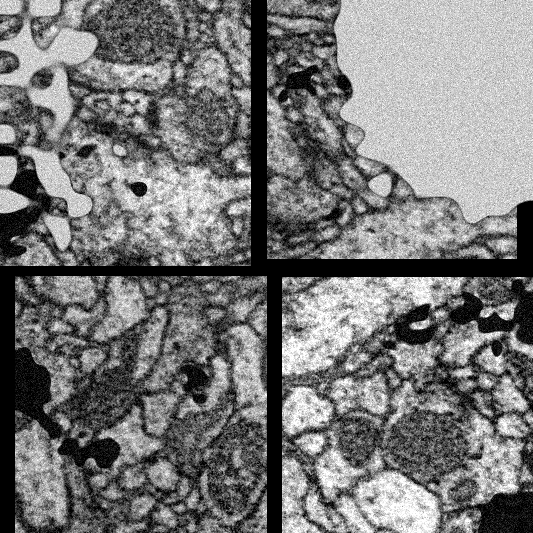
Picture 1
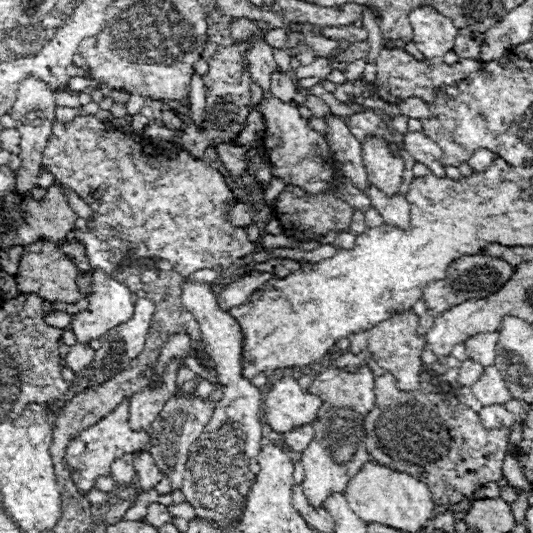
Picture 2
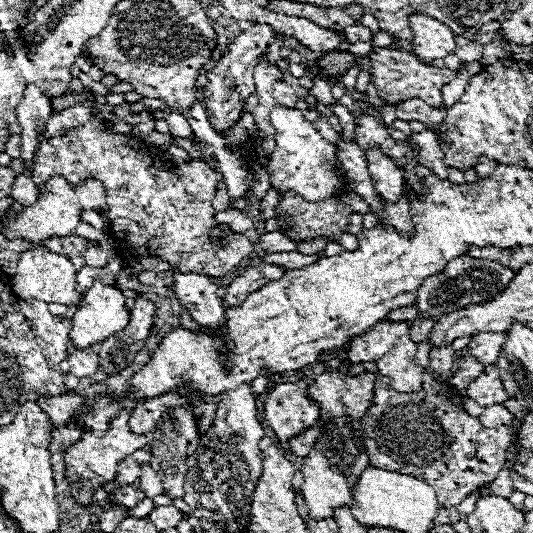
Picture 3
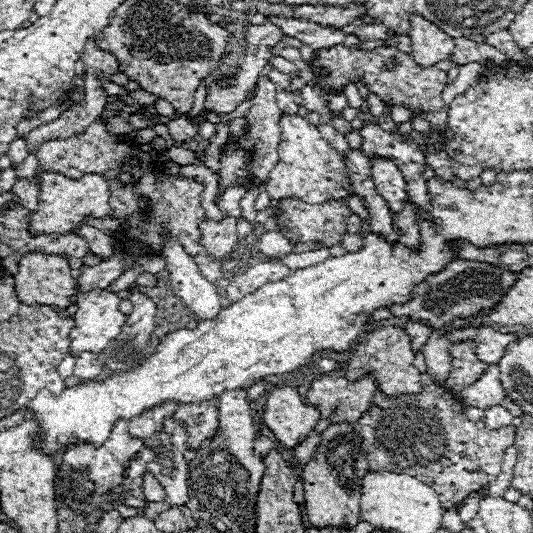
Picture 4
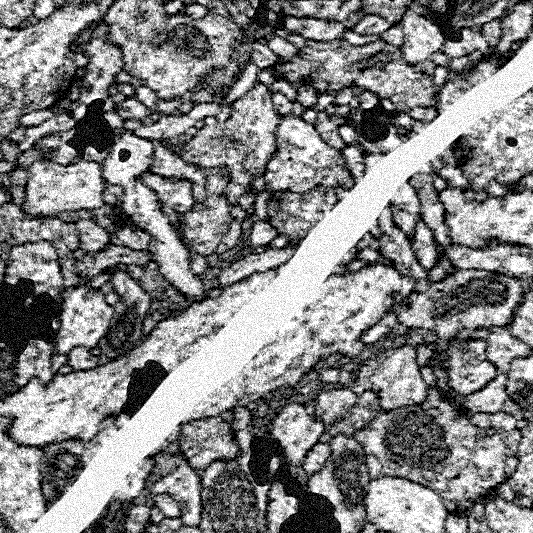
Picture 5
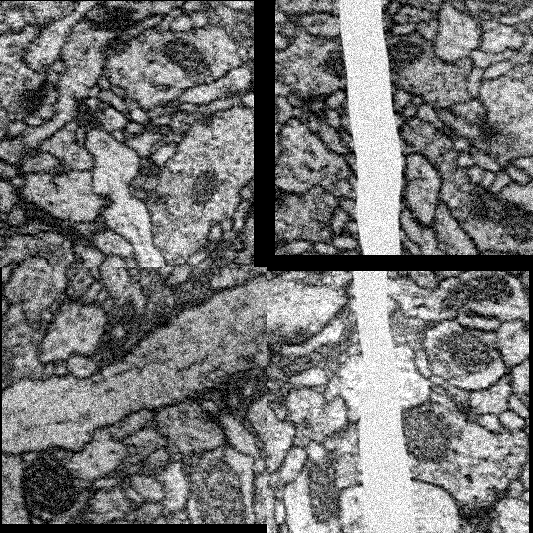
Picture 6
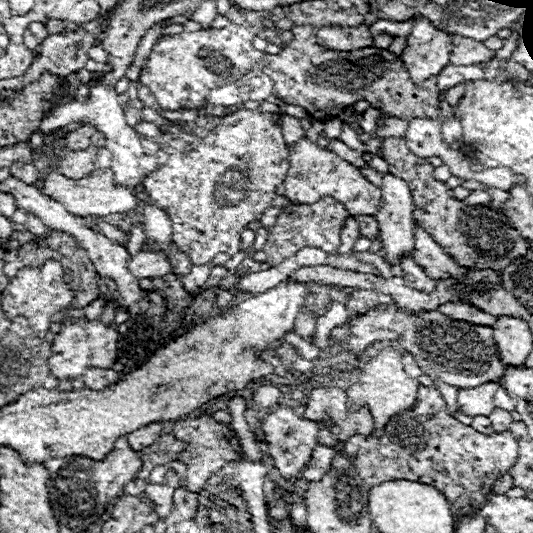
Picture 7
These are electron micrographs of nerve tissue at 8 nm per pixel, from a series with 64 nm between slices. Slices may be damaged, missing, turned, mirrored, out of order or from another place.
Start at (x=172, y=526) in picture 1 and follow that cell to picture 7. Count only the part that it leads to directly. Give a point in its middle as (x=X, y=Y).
(x=188, y=532)

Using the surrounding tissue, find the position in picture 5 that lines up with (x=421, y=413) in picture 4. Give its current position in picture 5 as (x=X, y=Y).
(x=425, y=418)

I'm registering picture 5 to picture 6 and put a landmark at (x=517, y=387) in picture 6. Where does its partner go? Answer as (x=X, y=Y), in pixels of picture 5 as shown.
(x=512, y=389)

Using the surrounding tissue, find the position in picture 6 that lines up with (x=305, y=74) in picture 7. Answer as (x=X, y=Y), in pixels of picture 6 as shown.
(x=298, y=63)

